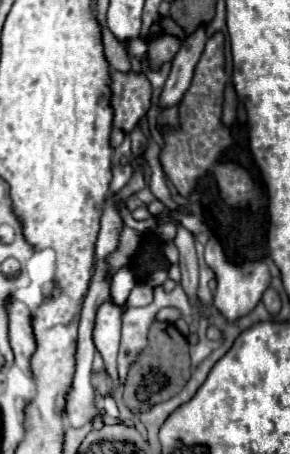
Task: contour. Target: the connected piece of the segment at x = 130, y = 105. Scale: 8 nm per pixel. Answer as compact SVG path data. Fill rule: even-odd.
M110 73L110 107L114 111L112 125L122 129L126 135L138 125L138 121L150 109L152 87L144 73Z

